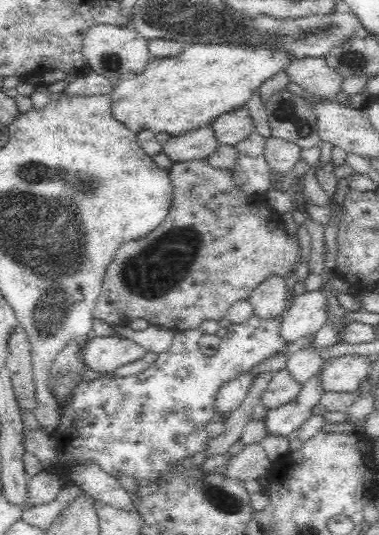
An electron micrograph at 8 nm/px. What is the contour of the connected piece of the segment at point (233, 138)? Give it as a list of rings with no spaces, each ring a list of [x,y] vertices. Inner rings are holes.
[[[245,106],[216,116],[210,122],[210,127],[214,131],[216,142],[220,145],[234,146],[237,142],[244,140],[246,136],[255,131],[250,113]]]

